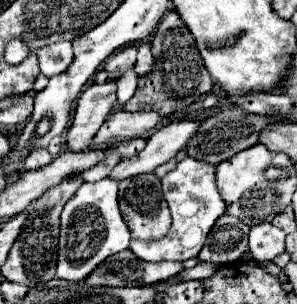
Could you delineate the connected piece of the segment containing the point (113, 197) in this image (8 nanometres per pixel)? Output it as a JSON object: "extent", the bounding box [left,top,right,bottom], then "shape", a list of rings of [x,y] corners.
{"extent":[57,178,131,282],"shape":[[[103,178],[95,184],[83,184],[73,198],[65,204],[61,214],[61,234],[59,234],[59,262],[57,262],[57,278],[81,282],[105,262],[109,256],[127,250],[131,242],[131,232],[121,218],[117,204],[117,182]]]}

